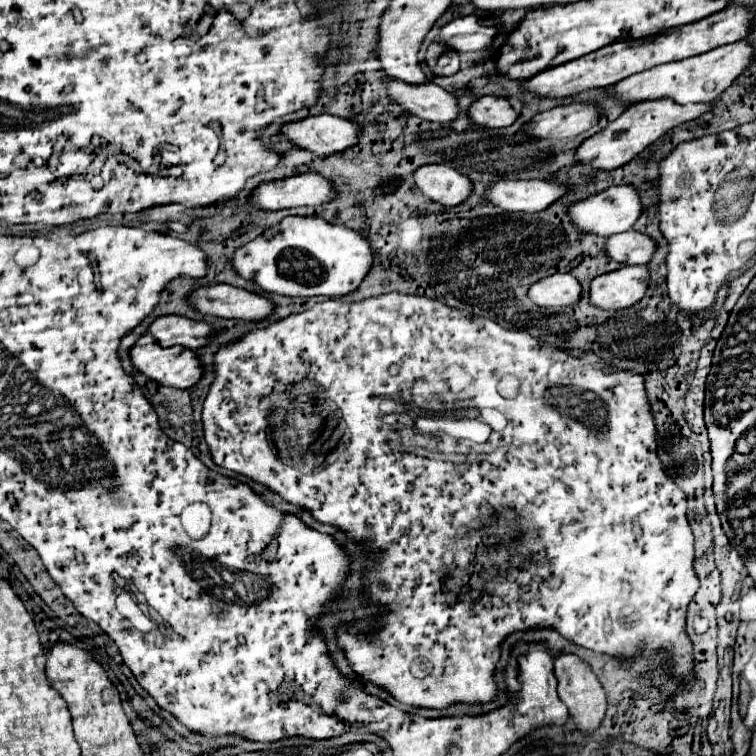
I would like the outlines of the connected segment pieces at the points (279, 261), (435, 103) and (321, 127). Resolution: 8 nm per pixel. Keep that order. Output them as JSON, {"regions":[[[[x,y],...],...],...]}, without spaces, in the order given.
{"regions":[[[[286,216],[280,224],[268,228],[264,234],[238,248],[234,254],[234,270],[246,278],[256,282],[262,290],[284,296],[332,296],[340,298],[350,294],[360,286],[372,268],[372,248],[370,242],[352,228],[328,224],[318,216]]],[[[390,78],[386,88],[388,88],[390,98],[398,106],[408,110],[410,114],[420,116],[422,120],[452,122],[458,118],[458,112],[460,112],[458,98],[434,82],[426,86],[410,86],[400,80]]],[[[320,114],[304,118],[300,122],[284,124],[282,136],[286,136],[304,150],[310,150],[320,156],[330,156],[358,144],[360,130],[362,126],[348,118]]]]}

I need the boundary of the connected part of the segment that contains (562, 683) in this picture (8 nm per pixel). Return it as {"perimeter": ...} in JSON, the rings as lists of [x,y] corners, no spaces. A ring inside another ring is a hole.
{"perimeter":[[[562,654],[560,658],[554,660],[554,674],[558,678],[558,696],[568,706],[576,728],[584,734],[592,734],[596,728],[600,728],[606,712],[606,694],[596,674],[590,670],[586,662],[572,654]]]}

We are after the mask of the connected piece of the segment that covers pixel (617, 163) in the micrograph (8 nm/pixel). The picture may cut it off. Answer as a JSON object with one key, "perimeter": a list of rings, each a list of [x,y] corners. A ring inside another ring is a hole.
{"perimeter":[[[660,98],[660,100],[648,100],[648,102],[634,102],[630,104],[622,116],[618,116],[614,122],[610,122],[602,132],[594,134],[592,138],[588,138],[576,152],[578,160],[582,164],[594,166],[594,168],[604,168],[604,170],[614,170],[620,168],[624,164],[628,164],[634,156],[638,156],[646,146],[650,146],[652,142],[656,142],[662,134],[666,134],[668,130],[696,120],[700,114],[708,112],[712,108],[712,102],[708,104],[676,104],[670,98]]]}

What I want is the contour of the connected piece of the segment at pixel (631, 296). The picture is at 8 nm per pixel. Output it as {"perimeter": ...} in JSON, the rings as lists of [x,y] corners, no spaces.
{"perimeter":[[[622,266],[592,280],[590,302],[604,310],[628,308],[642,300],[650,284],[648,266]]]}

